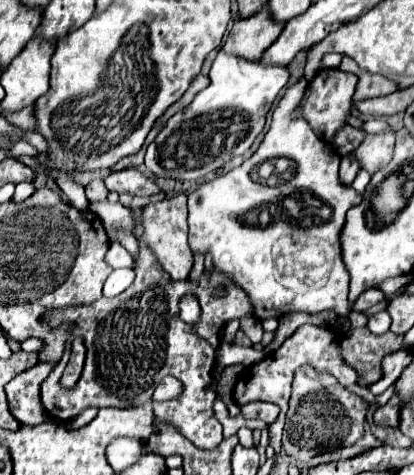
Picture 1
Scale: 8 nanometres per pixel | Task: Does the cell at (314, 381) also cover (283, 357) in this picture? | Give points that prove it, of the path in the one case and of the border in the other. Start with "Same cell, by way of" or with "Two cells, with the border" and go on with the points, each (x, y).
Two cells, with the border (284, 427), (285, 415), (291, 398), (293, 377), (295, 371), (300, 366), (310, 365), (319, 371), (332, 373), (342, 386), (347, 387)

